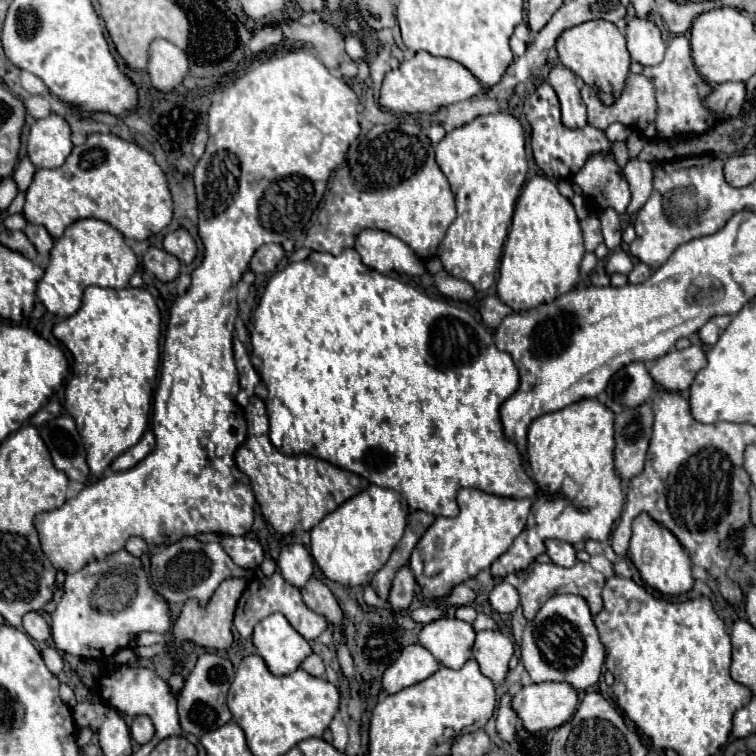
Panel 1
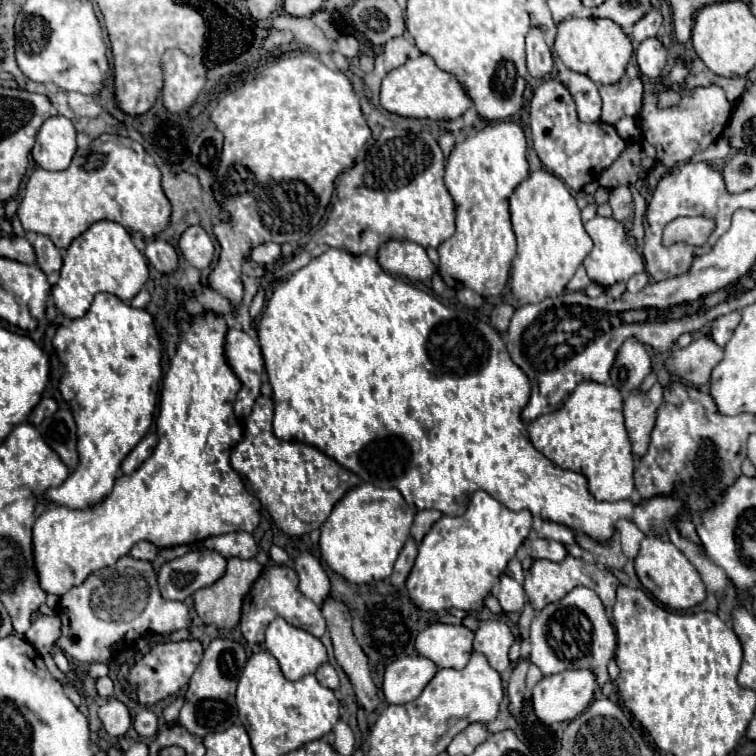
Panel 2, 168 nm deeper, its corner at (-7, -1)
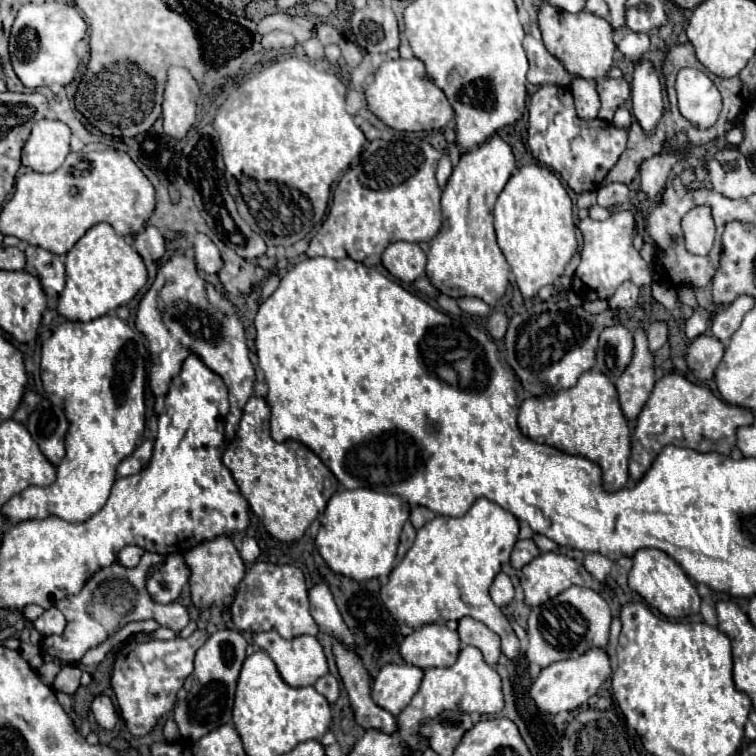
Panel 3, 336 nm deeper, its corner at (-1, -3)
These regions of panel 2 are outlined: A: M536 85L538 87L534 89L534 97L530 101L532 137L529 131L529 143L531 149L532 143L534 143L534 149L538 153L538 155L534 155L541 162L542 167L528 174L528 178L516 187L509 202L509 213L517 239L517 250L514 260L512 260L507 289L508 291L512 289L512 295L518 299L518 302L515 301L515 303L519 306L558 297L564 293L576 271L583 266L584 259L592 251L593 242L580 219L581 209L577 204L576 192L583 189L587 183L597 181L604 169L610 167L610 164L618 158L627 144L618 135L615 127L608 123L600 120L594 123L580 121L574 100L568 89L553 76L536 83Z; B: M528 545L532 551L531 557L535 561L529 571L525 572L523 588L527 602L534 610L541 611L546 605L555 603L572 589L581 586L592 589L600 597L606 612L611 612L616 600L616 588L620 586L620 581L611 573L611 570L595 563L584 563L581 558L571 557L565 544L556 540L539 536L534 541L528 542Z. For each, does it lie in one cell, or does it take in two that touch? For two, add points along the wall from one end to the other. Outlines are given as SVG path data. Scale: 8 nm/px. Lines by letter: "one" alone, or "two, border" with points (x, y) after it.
A: two, border (542, 167), (555, 174), (575, 193)
B: two, border (568, 555), (562, 560), (555, 562), (544, 558), (535, 560)

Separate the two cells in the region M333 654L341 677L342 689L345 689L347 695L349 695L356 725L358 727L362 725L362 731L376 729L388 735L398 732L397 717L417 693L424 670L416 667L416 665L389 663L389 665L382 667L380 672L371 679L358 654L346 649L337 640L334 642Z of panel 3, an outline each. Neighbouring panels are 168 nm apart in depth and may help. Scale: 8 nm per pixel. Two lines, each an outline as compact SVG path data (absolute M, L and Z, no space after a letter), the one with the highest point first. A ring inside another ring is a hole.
M337 640L334 642L333 654L341 677L342 689L345 689L349 695L356 725L358 727L362 725L362 731L376 729L388 735L398 732L397 718L389 711L378 707L372 700L372 679L358 654L346 649Z
M389 663L372 677L372 700L397 718L414 698L423 675L424 670L416 665Z

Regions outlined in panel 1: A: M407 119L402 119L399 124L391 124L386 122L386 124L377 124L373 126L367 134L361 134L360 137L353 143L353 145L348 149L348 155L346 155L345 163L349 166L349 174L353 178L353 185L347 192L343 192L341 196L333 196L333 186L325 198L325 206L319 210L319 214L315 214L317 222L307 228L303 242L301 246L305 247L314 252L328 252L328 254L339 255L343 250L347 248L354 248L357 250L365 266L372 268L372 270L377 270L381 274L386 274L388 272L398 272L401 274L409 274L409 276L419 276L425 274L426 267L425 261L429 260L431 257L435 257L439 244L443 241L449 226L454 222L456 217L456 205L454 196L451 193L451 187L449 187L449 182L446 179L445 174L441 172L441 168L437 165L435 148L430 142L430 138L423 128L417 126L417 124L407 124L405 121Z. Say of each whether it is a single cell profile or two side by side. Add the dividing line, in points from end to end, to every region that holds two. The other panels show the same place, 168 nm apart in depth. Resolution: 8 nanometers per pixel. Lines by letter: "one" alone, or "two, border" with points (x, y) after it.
A: two, border (354, 247), (356, 237), (362, 231), (367, 228), (381, 229), (398, 237), (424, 262)

